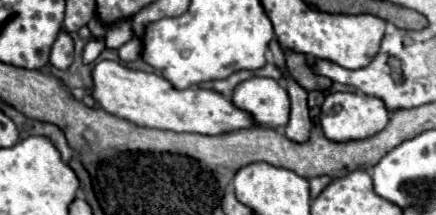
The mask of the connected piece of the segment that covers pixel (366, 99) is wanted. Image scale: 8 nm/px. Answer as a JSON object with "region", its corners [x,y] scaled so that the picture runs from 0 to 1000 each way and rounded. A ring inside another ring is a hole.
{"region":[[[761,428],[743,456],[739,540],[734,540],[739,614],[761,660],[798,660],[858,633],[890,577],[890,512],[881,502],[876,465],[858,447],[826,447],[817,428]]]}

